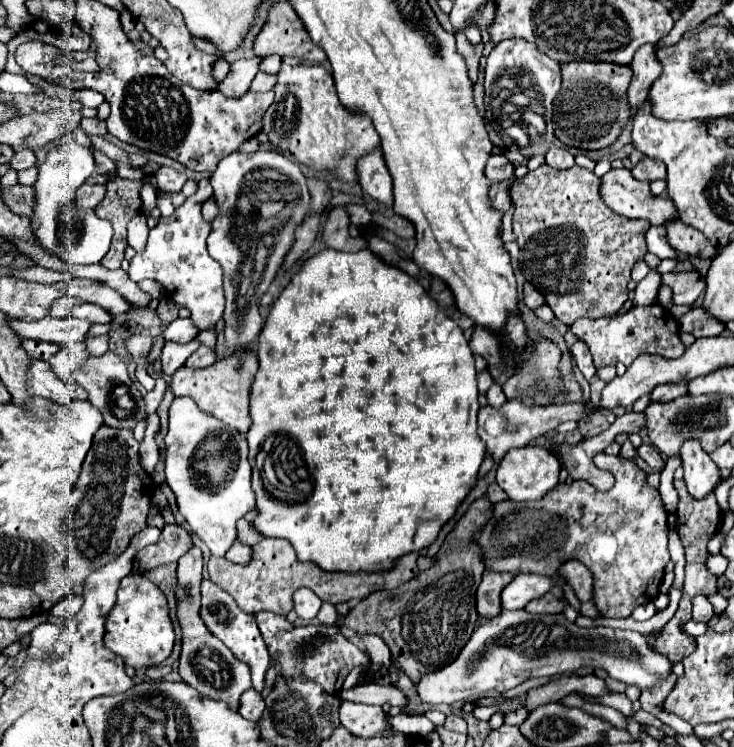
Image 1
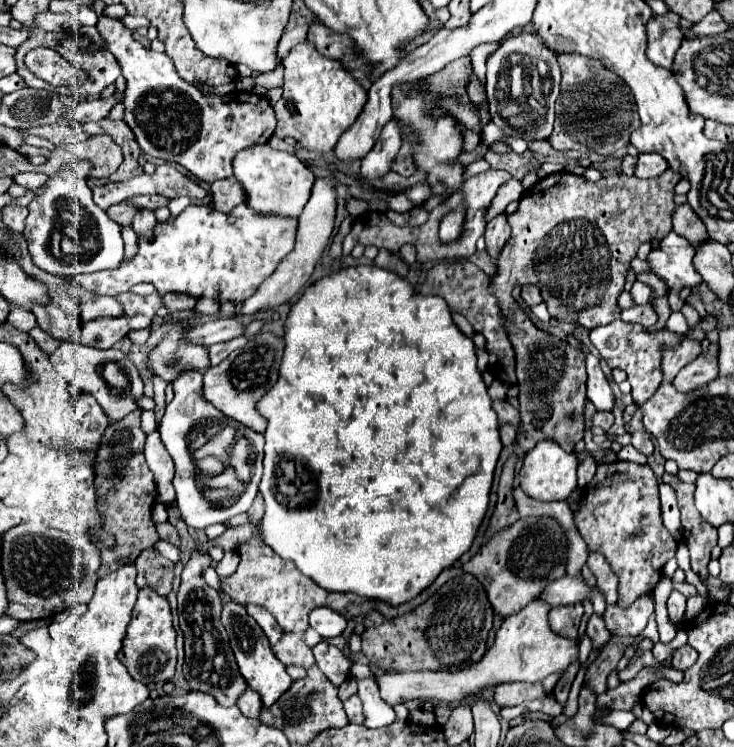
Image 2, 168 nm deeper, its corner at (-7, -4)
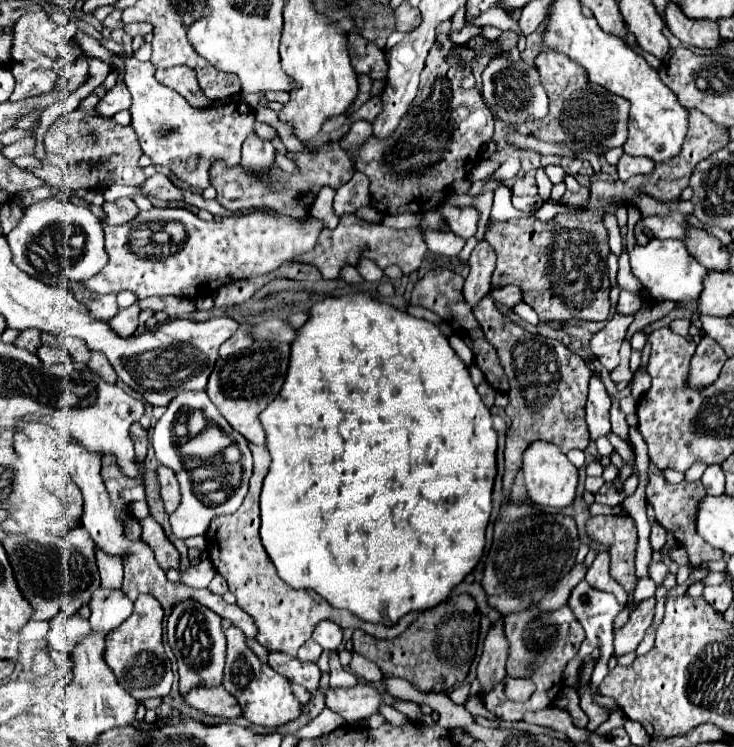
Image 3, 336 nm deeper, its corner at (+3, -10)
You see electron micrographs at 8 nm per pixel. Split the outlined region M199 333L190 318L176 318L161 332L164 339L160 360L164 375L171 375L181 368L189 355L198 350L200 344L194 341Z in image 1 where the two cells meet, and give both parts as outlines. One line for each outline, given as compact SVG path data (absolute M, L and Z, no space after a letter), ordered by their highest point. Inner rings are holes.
M176 318L169 326L161 332L164 341L186 344L194 341L194 337L199 333L196 325L193 325L190 318Z
M165 341L162 346L162 354L160 354L163 374L174 374L178 368L184 365L189 355L198 350L199 346L200 344L195 341L186 344Z

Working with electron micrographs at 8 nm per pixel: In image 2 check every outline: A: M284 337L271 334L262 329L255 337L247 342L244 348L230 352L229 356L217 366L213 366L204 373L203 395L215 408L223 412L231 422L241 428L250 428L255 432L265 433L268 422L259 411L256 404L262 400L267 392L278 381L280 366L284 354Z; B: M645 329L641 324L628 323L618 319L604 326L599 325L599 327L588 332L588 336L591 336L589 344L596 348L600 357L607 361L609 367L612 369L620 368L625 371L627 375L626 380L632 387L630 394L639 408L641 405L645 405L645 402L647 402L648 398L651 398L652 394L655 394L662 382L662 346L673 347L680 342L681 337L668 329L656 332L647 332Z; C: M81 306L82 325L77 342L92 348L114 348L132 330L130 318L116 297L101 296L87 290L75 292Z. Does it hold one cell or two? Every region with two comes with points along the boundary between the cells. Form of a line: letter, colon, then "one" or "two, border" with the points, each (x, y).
A: one
B: one
C: two, border (123, 315), (102, 316), (82, 323)

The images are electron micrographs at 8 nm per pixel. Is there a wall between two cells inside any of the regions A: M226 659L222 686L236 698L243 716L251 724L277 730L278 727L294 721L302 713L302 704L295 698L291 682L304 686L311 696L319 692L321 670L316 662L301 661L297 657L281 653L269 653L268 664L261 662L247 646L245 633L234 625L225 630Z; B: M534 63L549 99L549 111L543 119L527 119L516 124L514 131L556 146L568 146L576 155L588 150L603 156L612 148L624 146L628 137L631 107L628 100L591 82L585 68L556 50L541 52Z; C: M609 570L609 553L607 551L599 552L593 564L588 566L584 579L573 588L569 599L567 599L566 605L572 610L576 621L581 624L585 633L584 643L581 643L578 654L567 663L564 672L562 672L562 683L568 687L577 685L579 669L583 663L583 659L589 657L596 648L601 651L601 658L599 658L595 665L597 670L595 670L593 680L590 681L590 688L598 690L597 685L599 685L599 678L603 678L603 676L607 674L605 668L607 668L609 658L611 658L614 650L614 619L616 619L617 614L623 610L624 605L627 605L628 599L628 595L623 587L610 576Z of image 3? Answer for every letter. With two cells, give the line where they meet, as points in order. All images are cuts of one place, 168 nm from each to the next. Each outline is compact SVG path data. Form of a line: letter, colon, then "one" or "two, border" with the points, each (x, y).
A: two, border (267, 664), (279, 673), (291, 681)
B: one
C: two, border (583, 579), (593, 587), (607, 591), (623, 605)

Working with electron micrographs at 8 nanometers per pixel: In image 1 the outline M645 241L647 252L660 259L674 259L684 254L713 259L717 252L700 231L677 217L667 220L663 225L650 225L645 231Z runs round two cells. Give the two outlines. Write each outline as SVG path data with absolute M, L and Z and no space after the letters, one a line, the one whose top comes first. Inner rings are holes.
M677 217L664 222L663 228L666 230L668 243L680 256L687 254L689 257L695 255L702 259L713 259L717 252L700 231L696 231Z
M650 225L645 231L647 252L651 252L660 259L678 258L677 250L668 243L667 233L663 225Z

